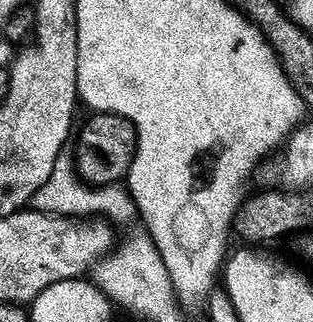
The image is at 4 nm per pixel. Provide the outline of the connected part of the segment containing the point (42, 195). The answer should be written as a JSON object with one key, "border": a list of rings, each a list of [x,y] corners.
{"border":[[[63,155],[56,159],[50,178],[36,191],[33,208],[42,213],[55,213],[61,217],[81,217],[83,219],[105,219],[115,226],[126,225],[138,217],[138,207],[134,198],[121,184],[88,185],[76,172],[74,158]]]}

